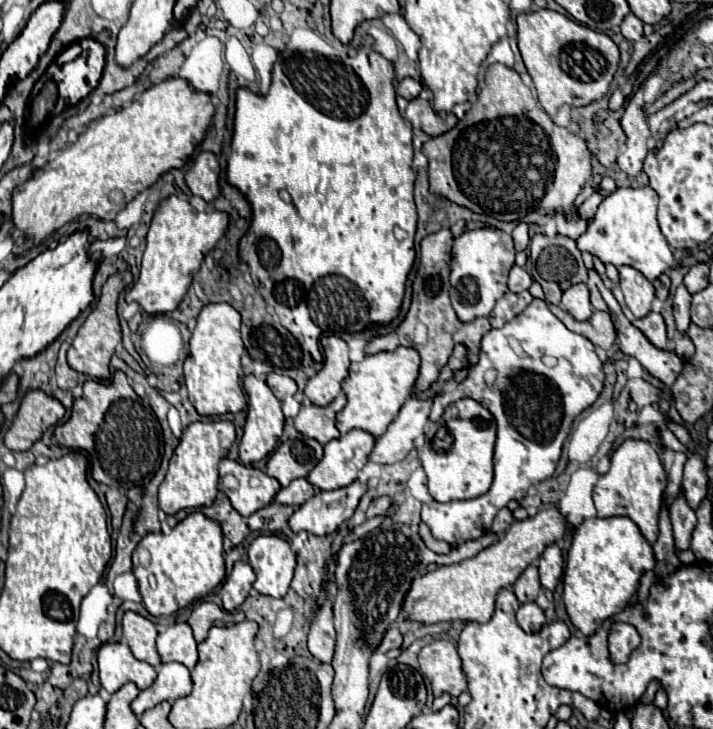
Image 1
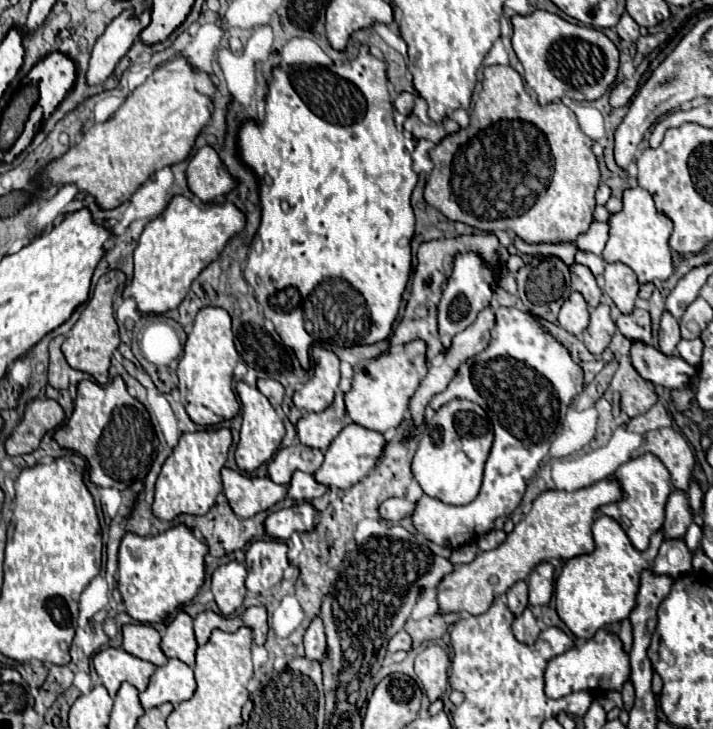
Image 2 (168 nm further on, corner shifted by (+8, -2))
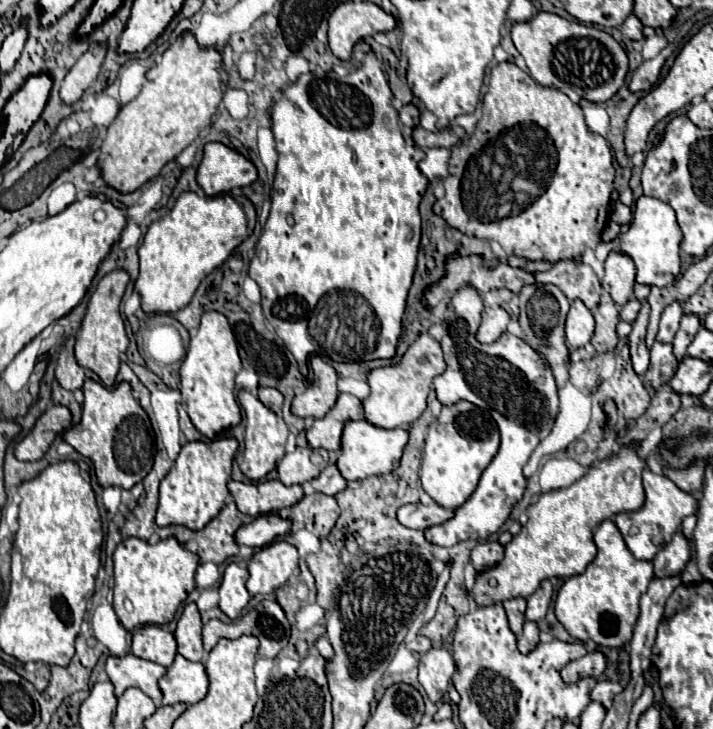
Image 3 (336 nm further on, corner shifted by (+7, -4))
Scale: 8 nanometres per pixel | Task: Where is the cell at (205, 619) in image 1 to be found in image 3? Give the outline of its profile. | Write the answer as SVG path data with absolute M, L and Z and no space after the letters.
M262 601L258 603L254 609L250 609L250 615L246 615L242 621L232 621L232 623L222 623L218 619L212 619L204 625L204 645L206 645L206 651L212 651L212 647L222 639L238 639L242 635L254 635L258 641L260 641L260 649L258 649L258 655L260 657L266 657L266 659L274 659L282 647L288 645L288 639L290 639L290 623L286 619L286 613L284 609L276 603L276 601Z

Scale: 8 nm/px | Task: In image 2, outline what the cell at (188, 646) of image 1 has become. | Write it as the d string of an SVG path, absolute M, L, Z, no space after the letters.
M179 613L169 625L165 635L161 637L161 651L167 657L175 657L189 667L195 665L195 649L197 641L193 635L193 621L187 613Z

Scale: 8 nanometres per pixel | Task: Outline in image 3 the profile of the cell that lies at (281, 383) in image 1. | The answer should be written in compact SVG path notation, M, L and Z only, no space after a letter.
M262 387L260 393L258 393L258 399L260 399L270 411L274 411L276 415L282 415L282 401L284 401L284 397L282 397L280 391L270 389L270 387Z

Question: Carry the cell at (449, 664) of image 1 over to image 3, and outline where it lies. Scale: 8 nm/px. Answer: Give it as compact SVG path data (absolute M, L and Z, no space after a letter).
M432 647L430 651L422 653L418 679L432 703L438 703L444 697L444 693L448 691L452 673L454 673L454 659L446 649Z

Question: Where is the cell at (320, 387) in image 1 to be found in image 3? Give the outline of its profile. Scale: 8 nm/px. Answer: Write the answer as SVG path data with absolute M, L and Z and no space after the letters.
M318 355L310 359L314 381L312 385L302 393L296 395L292 401L292 413L298 417L324 417L336 403L338 397L338 375L328 363L324 363Z

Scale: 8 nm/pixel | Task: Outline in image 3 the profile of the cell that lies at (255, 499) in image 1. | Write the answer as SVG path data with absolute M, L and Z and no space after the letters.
M230 481L228 489L240 507L250 517L258 517L270 511L280 511L284 507L296 505L304 497L302 485L284 485L280 481L262 481L262 483L238 483Z

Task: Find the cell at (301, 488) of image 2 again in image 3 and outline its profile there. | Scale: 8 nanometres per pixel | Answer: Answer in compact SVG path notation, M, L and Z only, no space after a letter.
M332 463L320 473L320 477L316 477L312 481L312 485L316 491L320 491L324 495L336 495L338 491L344 491L348 487L348 481L340 475L336 463Z

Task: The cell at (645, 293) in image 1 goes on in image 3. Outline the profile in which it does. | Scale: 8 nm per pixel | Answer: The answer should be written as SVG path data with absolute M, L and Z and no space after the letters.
M610 251L604 261L604 279L602 287L612 295L618 305L624 305L632 297L636 267L626 253Z

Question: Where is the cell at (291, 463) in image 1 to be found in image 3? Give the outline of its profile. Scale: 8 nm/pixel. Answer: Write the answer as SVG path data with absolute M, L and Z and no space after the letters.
M296 447L294 451L286 453L282 461L278 463L278 479L284 485L294 485L294 483L306 483L312 481L320 475L320 471L326 467L326 461L322 459L320 453L316 453L310 447Z

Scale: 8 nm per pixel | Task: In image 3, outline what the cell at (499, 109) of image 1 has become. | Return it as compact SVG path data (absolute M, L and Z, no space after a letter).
M506 61L506 63L500 63L500 65L492 67L492 79L490 79L490 85L488 85L488 95L484 97L482 119L478 121L478 127L476 127L472 139L464 141L462 145L456 145L452 149L448 169L450 169L450 175L444 179L446 195L436 201L434 213L440 215L442 219L446 219L446 223L450 227L456 227L458 231L462 231L468 237L498 241L508 255L518 255L518 257L524 257L526 261L540 261L542 259L542 261L550 261L550 263L556 263L556 261L562 261L562 259L580 259L586 249L596 249L596 245L600 243L600 233L606 227L608 215L610 215L610 195L612 195L612 183L614 183L614 175L616 175L608 141L602 135L592 133L586 127L584 113L582 113L580 105L572 103L568 95L564 95L556 87L538 85L526 71L522 71L514 63Z

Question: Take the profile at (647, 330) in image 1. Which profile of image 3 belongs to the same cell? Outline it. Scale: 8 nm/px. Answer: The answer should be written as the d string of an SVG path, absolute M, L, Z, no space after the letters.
M628 299L628 301L620 307L620 317L622 317L624 321L632 323L632 321L636 319L638 311L640 311L640 301L638 301L638 299Z

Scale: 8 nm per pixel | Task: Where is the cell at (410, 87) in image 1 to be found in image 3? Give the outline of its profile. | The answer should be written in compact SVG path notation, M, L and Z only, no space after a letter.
M412 103L404 105L404 109L400 111L400 121L402 121L402 125L406 125L410 129L418 127L420 125L420 113L418 113L418 109Z

